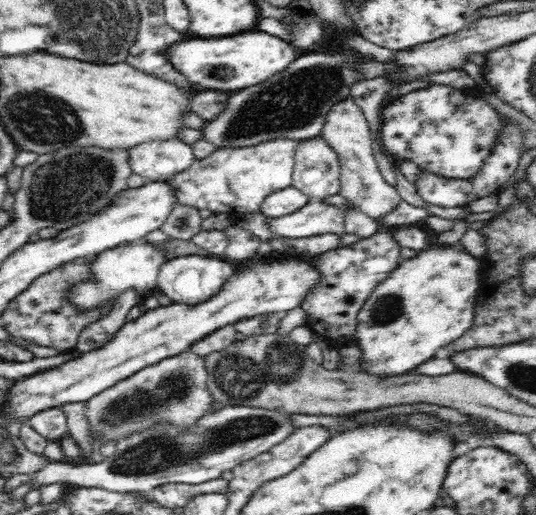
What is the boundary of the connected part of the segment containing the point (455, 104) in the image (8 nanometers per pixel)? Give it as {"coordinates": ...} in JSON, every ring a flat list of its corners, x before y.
{"coordinates":[[437,84,428,89,418,89,406,95,394,97,389,103,383,105,379,119,380,128,373,139,394,161,397,163,412,161,427,172,448,179,462,180,469,180,481,170,501,133,508,125,514,125,508,116,498,113,485,99,480,99,476,95,464,96,464,89]]}

